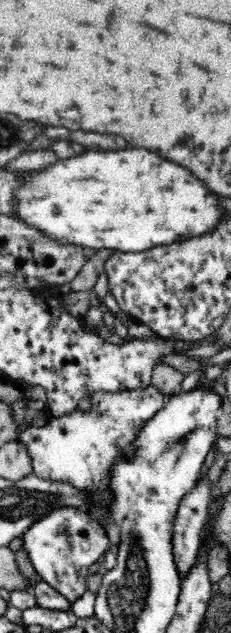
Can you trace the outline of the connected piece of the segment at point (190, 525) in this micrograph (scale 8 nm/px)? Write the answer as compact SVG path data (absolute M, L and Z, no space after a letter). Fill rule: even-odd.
M199 481L191 493L187 493L181 501L177 519L175 519L175 553L177 553L177 567L181 577L185 577L187 569L195 563L195 555L199 549L201 529L209 517L209 505L213 499L213 485L211 481Z

